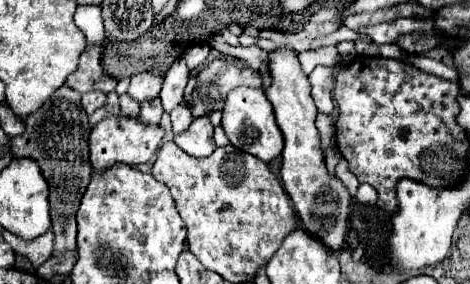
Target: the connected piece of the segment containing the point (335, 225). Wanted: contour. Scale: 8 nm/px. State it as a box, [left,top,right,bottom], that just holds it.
[265,46,351,252]

